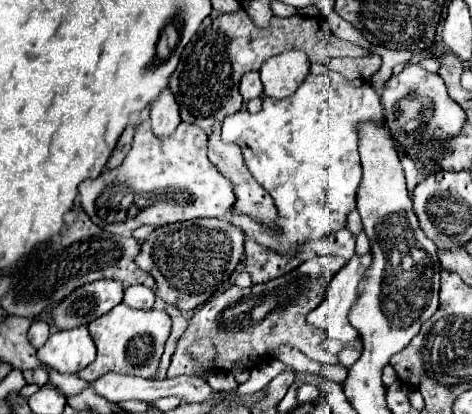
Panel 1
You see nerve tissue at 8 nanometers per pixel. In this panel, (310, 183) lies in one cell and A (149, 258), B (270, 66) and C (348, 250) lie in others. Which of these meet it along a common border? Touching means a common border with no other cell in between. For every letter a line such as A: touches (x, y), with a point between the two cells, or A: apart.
A: touches (237, 226)
B: touches (288, 95)
C: touches (318, 238)

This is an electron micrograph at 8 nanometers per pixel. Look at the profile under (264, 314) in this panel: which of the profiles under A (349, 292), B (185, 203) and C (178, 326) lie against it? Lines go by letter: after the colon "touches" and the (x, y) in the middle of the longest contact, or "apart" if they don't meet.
A: touches (321, 302)
B: apart
C: touches (175, 347)

